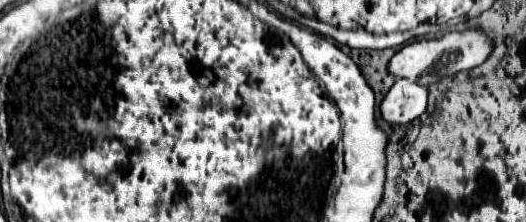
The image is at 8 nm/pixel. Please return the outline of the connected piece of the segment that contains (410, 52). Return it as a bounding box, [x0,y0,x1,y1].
[390,31,492,85]

